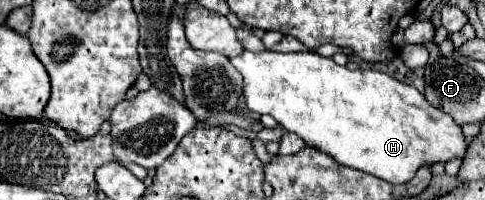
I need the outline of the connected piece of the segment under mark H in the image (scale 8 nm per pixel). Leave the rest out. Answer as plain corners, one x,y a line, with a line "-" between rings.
245,50
243,54
231,58
231,62
245,80
243,96
251,112
273,116
279,126
299,134
307,146
333,156
343,166
369,172
391,184
405,184
421,166
433,166
437,162
447,164
453,158
463,158
467,152
461,126
457,126
449,114
431,106
415,86
399,82
379,70
349,70
335,64
333,58
313,52
281,54
265,50
261,54
253,54

